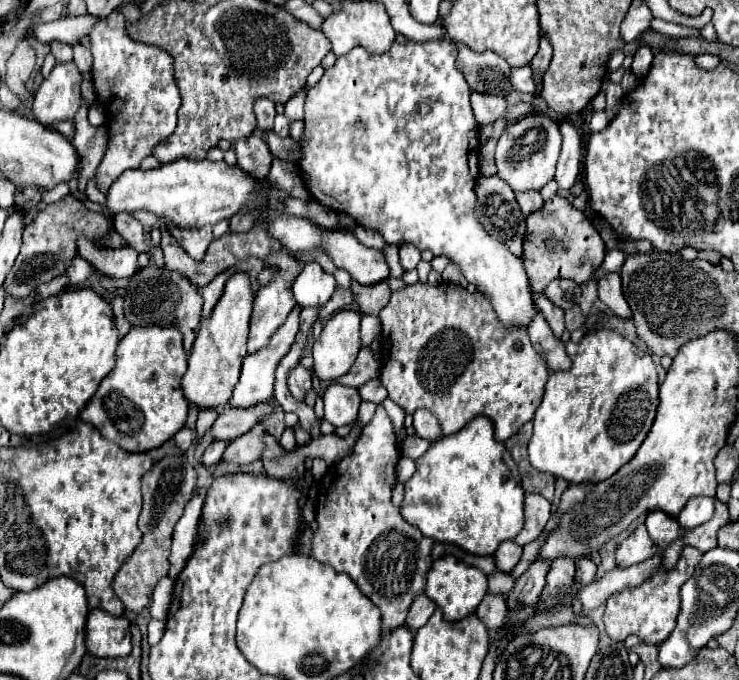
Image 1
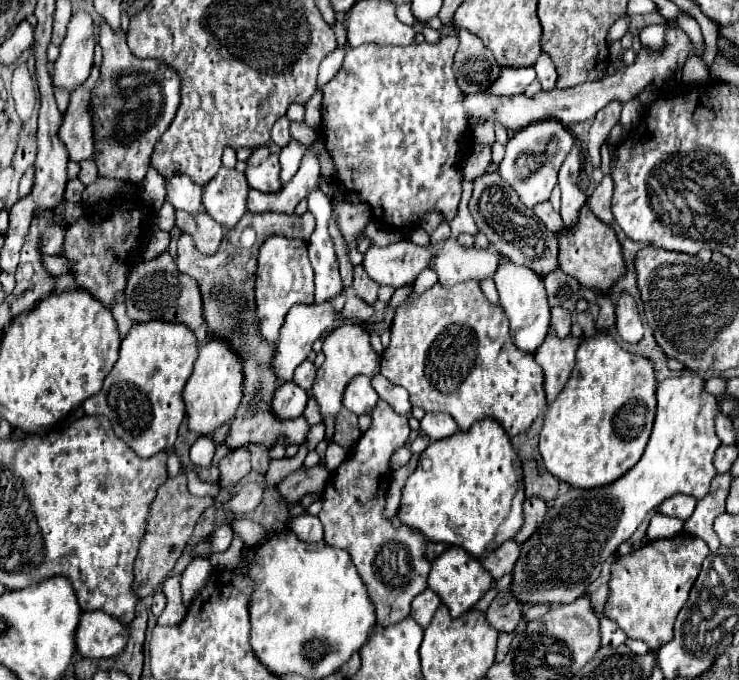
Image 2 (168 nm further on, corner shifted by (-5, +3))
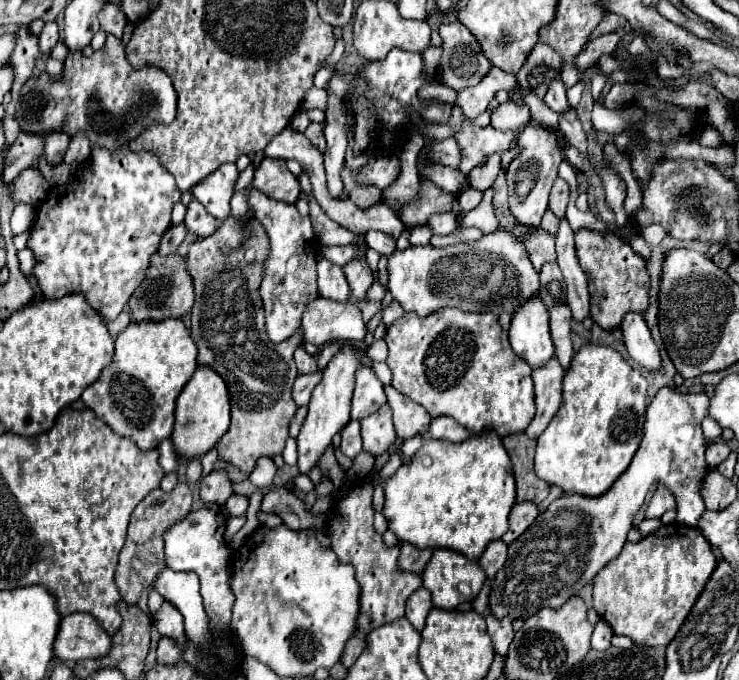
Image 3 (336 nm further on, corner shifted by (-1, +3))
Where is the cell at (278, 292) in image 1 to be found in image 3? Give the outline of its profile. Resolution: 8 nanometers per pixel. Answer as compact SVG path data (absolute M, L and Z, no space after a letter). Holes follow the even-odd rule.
M249 189L249 207L253 217L265 227L271 251L263 263L263 281L259 295L263 299L265 309L265 329L273 343L285 341L291 337L297 327L303 311L311 301L317 299L317 283L315 283L315 259L319 251L319 243L315 243L315 253L311 241L317 241L313 235L313 227L309 217L299 215L295 205L275 201L257 189Z

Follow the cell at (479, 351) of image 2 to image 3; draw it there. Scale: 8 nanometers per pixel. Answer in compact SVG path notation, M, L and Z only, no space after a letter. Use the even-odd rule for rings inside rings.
M443 307L427 317L421 317L409 311L401 321L387 329L385 341L389 345L387 365L393 375L391 385L399 393L425 407L431 417L449 415L473 435L481 433L483 429L493 429L499 437L505 437L511 433L521 433L529 427L535 415L535 395L531 381L533 369L525 359L511 351L507 331L503 331L499 319L493 313L465 313L461 309Z

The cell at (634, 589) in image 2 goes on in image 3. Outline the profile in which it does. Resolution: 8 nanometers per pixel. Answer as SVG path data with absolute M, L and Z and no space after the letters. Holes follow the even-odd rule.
M683 523L663 525L655 533L643 537L639 543L625 543L619 557L609 561L593 579L593 609L599 613L603 621L607 621L615 635L627 635L637 645L647 647L667 647L667 643L679 631L683 617L691 611L695 603L695 595L703 591L703 583L707 583L711 571L715 569L715 555L707 539L703 539L697 527L687 527Z

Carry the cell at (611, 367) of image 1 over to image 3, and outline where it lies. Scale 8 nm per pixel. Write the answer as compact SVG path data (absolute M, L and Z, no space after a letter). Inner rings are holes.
M583 345L565 373L563 379L563 401L549 427L537 439L535 473L549 485L561 487L565 493L579 493L597 497L603 495L619 475L629 467L641 439L645 425L645 411L649 405L647 381L633 369L613 347L605 345Z

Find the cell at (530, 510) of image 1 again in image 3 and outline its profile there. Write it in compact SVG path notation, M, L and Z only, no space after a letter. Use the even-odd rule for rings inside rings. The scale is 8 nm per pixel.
M523 501L523 503L515 503L509 515L509 531L503 535L503 541L509 545L513 543L519 535L525 533L525 529L537 519L539 509L535 503L531 501Z

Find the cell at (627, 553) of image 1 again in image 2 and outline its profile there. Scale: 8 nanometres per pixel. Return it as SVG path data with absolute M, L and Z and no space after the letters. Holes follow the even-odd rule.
M655 513L653 519L651 519L651 523L649 523L649 529L647 529L647 539L649 539L649 541L667 539L667 537L679 533L681 529L683 529L683 521L681 521L681 519Z

